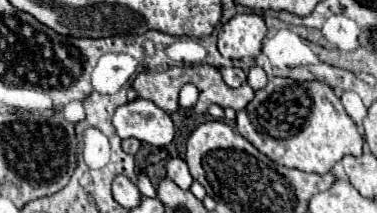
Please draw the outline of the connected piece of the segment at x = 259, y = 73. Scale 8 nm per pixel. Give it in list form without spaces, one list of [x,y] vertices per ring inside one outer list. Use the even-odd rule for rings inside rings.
[[[252,67],[252,69],[248,71],[248,79],[246,79],[246,81],[248,81],[248,85],[250,85],[254,91],[266,87],[266,83],[268,83],[266,73],[264,73],[264,69],[260,69],[260,67]]]

